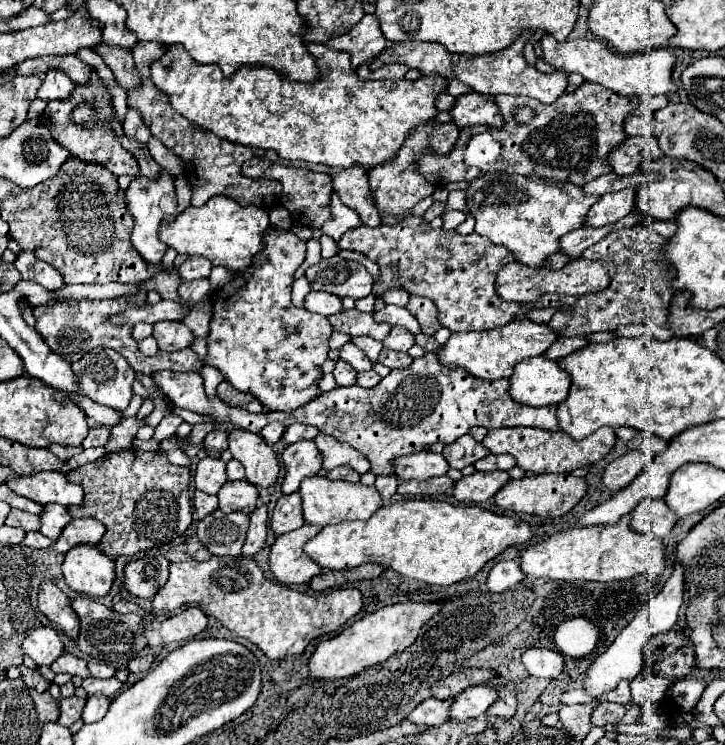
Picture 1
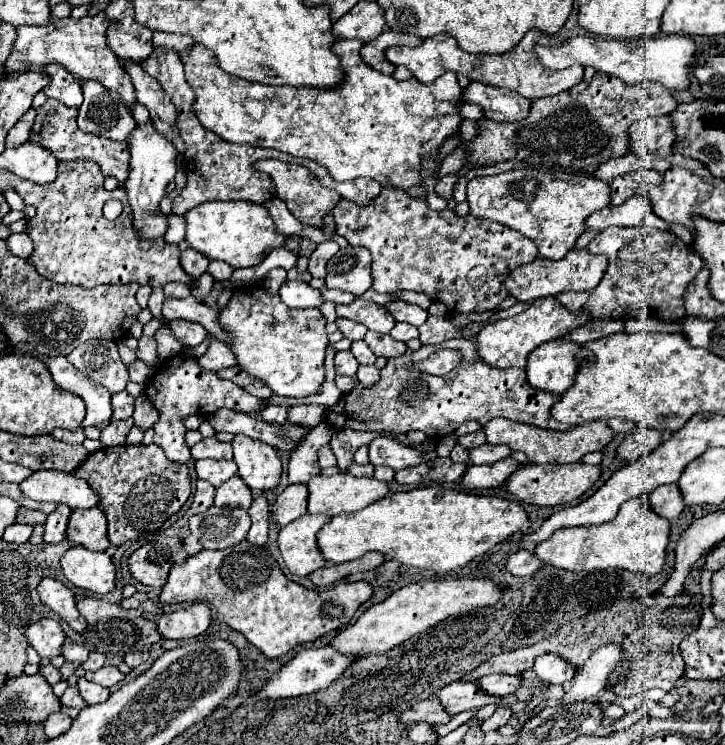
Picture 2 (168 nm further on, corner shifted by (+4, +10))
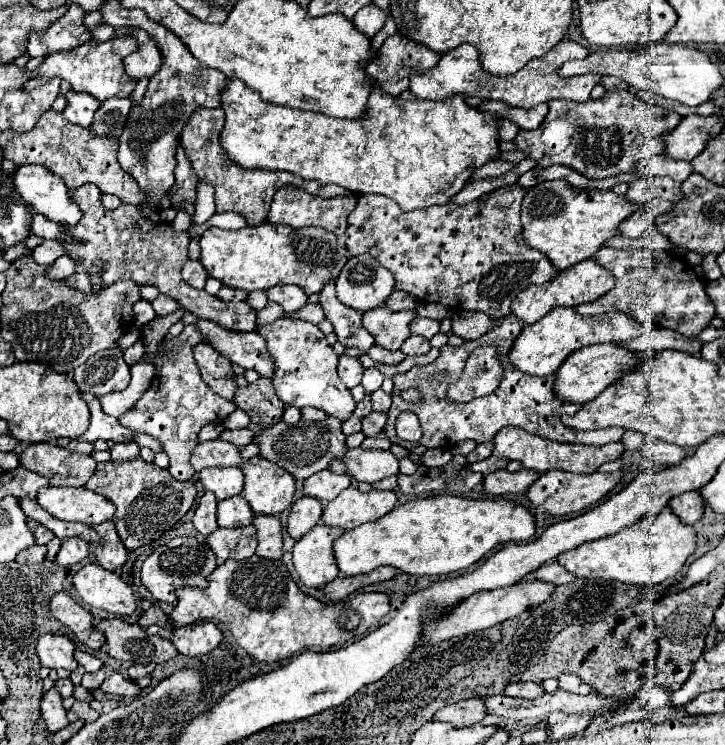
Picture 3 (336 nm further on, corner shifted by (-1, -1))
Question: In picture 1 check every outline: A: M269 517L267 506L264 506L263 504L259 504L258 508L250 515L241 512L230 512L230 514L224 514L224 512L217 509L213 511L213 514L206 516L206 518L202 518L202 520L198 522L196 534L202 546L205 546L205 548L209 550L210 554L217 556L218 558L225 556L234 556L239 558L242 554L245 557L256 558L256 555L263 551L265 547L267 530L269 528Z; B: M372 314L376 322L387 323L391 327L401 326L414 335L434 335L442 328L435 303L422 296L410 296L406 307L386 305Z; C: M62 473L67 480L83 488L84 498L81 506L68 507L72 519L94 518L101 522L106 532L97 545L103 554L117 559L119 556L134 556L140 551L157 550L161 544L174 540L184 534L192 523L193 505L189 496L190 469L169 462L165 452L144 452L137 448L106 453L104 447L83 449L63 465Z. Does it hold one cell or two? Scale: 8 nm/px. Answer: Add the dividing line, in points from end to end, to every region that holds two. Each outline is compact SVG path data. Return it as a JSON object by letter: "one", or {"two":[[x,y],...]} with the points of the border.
{"A":{"two":[[250,515],[241,549],[242,553]]},"B":{"two":[[406,306],[406,309],[420,325],[422,332]]},"C":{"two":[[105,452],[92,461],[74,467],[66,475]]}}

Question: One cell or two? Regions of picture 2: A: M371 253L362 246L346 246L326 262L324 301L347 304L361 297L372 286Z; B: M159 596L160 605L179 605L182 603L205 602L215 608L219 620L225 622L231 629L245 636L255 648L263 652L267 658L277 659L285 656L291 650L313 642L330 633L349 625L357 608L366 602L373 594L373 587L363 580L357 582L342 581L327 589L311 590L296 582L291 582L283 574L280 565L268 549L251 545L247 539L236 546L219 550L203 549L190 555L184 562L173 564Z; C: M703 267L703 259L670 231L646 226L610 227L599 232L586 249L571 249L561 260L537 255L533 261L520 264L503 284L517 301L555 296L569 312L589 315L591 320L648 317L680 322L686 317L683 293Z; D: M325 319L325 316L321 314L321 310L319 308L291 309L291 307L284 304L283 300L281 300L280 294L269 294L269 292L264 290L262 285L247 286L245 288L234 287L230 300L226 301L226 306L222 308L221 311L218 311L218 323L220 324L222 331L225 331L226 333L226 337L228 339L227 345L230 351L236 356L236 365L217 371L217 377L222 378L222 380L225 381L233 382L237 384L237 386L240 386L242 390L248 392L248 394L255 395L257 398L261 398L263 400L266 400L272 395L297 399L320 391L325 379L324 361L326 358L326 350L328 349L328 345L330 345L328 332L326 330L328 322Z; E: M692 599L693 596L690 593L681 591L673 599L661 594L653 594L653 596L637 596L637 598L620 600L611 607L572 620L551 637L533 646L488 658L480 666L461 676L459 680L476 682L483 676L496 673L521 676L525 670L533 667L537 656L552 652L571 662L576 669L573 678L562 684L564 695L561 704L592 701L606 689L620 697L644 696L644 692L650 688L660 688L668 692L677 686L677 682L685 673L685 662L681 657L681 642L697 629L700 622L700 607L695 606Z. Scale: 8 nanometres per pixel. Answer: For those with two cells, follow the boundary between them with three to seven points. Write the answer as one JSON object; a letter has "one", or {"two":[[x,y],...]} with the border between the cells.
{"A":{"two":[[326,288],[348,291],[356,296]]},"B":"one","C":{"two":[[586,249],[601,253],[607,259],[603,275],[590,289],[563,291],[555,296]]},"D":{"two":[[235,365],[260,379],[273,394]]},"E":{"two":[[575,668],[601,644],[618,643],[624,653],[607,681],[607,688]]}}

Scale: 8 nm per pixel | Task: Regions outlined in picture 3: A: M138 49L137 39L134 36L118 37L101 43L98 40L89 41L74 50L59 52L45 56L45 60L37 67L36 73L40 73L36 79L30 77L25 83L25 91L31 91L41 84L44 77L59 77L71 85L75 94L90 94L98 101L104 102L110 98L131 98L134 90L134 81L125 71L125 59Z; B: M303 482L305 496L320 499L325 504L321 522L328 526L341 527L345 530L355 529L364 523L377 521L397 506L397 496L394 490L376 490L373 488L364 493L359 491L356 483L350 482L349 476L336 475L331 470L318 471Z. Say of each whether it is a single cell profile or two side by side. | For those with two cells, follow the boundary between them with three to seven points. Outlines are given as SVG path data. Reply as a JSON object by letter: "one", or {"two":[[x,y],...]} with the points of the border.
{"A":"one","B":{"two":[[351,484],[338,494],[325,504]]}}

